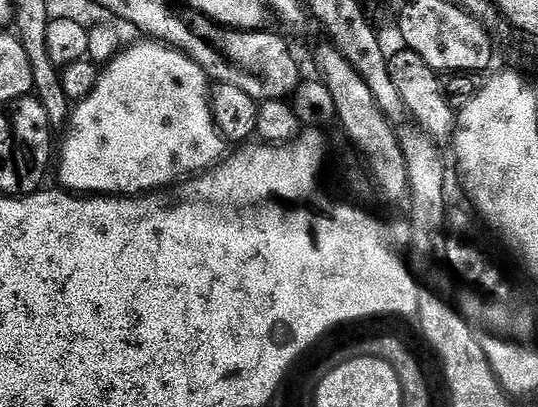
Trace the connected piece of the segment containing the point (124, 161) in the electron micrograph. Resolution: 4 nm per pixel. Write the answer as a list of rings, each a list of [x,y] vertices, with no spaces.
[[[140,39],[137,45],[121,48],[119,53],[103,66],[96,85],[89,91],[88,96],[75,102],[70,116],[63,130],[64,142],[58,145],[58,165],[60,161],[60,181],[65,190],[76,195],[152,195],[157,191],[164,191],[167,185],[183,182],[185,179],[195,178],[205,171],[220,164],[226,157],[226,142],[218,131],[212,118],[212,102],[210,100],[210,78],[204,69],[188,56],[183,49],[161,40]]]

